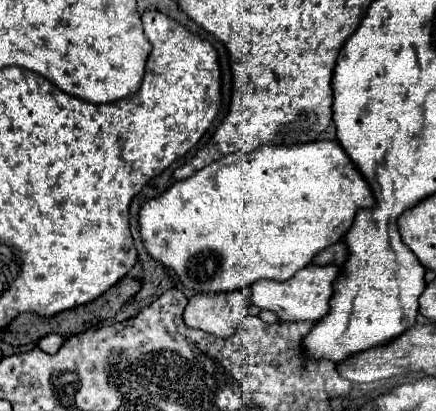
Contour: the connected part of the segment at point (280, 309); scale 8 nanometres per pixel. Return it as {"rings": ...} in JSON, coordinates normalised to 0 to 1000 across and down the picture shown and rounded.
{"rings":[[[702,645],[697,655],[688,655],[670,679],[661,684],[619,684],[619,679],[601,679],[587,684],[573,703],[578,703],[578,742],[587,742],[592,752],[615,752],[628,757],[638,766],[642,781],[729,781],[752,762],[752,732],[766,713],[761,693],[766,679],[775,674],[780,655],[766,645]]]}

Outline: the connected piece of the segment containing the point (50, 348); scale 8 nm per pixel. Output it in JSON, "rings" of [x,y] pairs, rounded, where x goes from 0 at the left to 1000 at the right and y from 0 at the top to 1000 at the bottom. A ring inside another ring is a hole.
{"rings":[[[106,815],[106,820],[96,820],[92,830],[87,830],[87,844],[96,849],[96,854],[106,854],[106,859],[128,859],[133,849],[138,849],[138,839],[142,839],[142,820],[138,815]]]}

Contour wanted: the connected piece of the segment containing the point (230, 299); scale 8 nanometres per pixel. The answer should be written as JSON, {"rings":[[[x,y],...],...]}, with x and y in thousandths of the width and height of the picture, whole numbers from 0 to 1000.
{"rings":[[[555,708],[454,713],[431,732],[422,781],[495,820],[528,820],[564,766],[564,718]]]}

